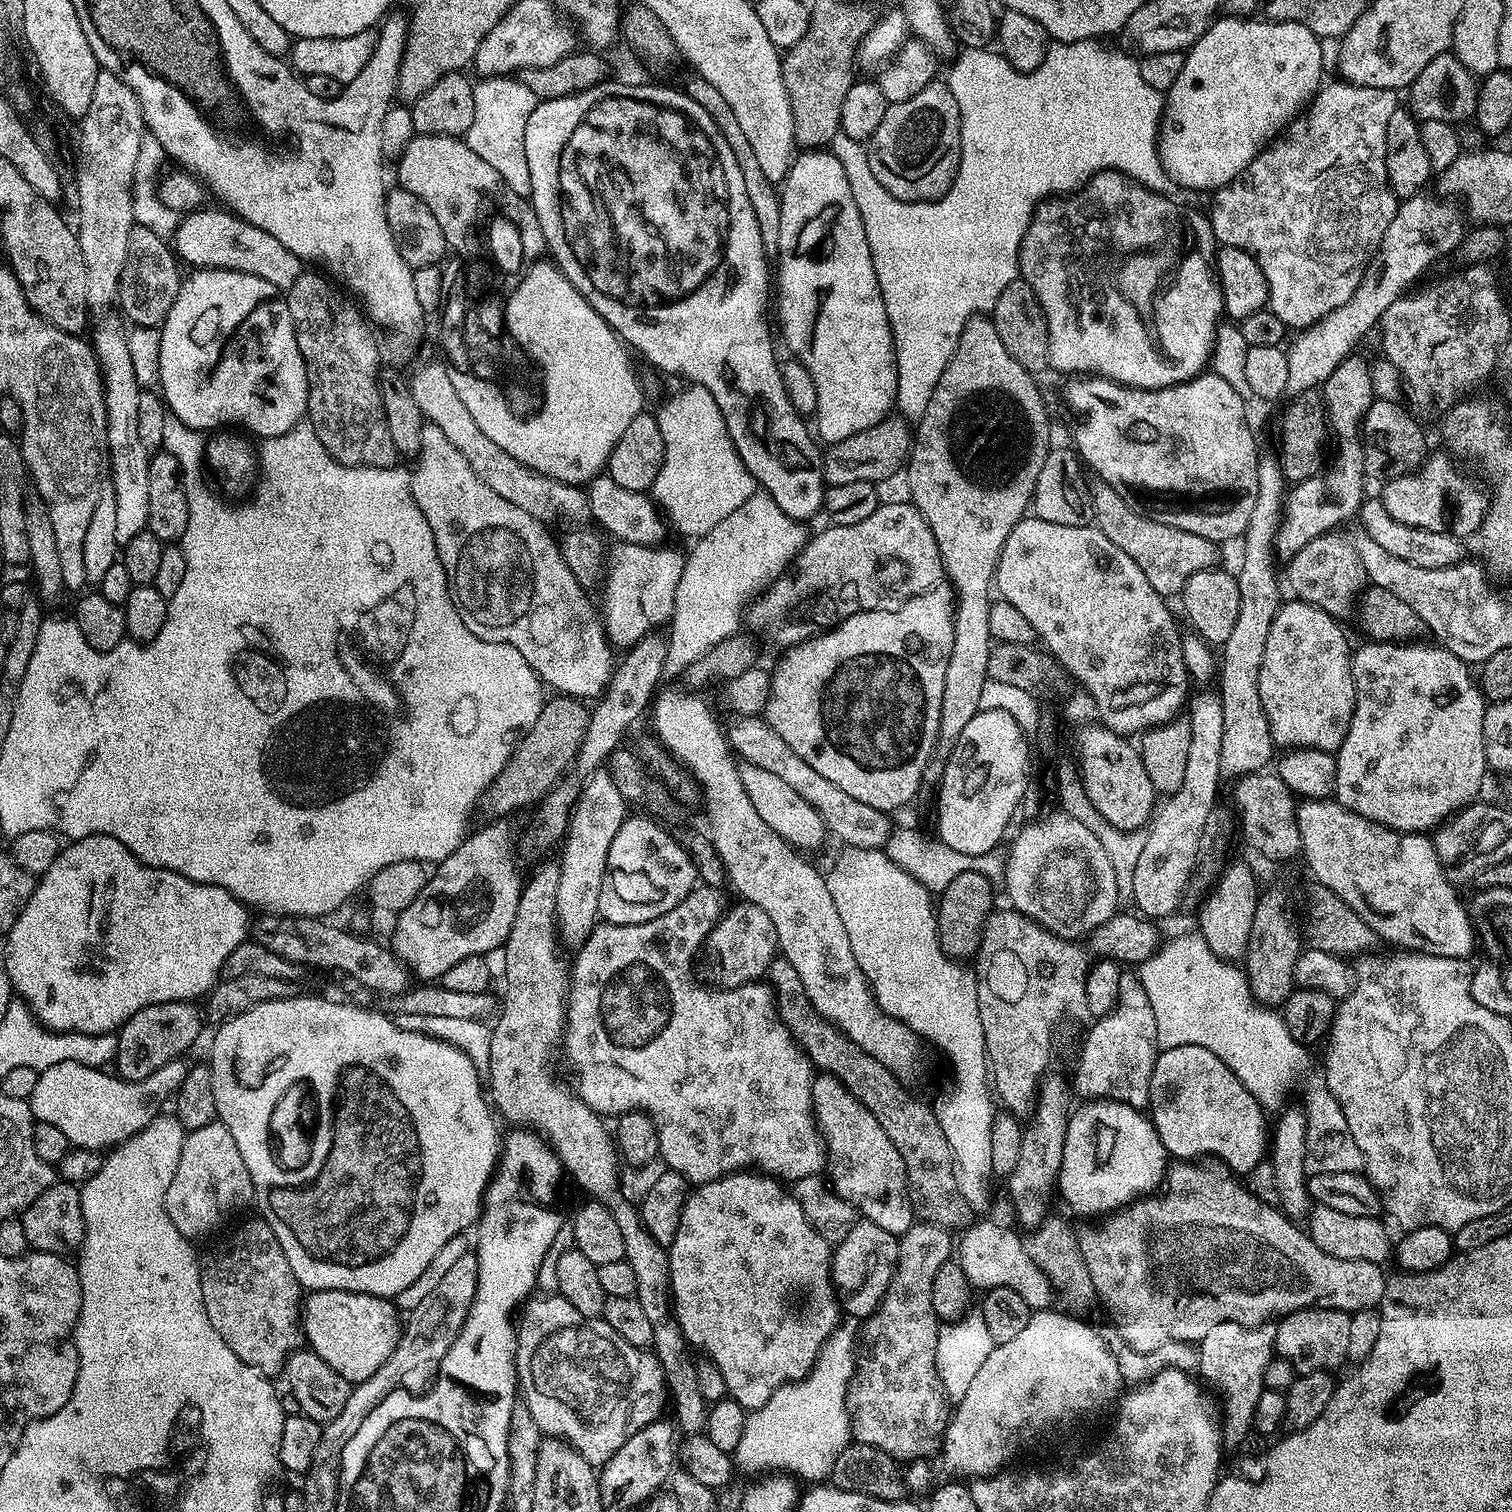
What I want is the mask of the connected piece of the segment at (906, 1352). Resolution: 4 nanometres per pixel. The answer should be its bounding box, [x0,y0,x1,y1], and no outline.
[844,1222,954,1462]

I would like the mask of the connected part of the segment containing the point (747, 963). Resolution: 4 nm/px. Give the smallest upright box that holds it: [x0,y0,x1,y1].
[706,902,780,988]

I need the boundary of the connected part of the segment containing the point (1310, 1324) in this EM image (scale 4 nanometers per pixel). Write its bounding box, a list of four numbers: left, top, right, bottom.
[1275,1308,1350,1374]

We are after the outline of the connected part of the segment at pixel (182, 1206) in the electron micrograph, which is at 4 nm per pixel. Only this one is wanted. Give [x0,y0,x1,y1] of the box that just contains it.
[166,1122,254,1237]

